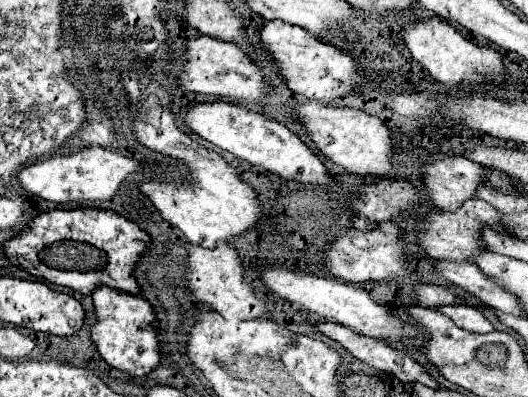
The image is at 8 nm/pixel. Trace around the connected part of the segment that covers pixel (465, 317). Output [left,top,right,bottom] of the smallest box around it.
[437,304,481,334]

